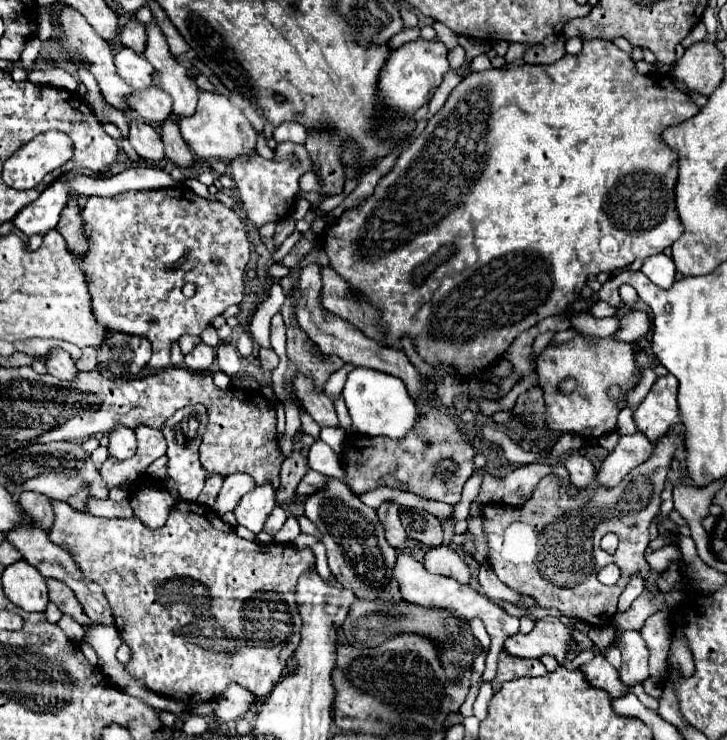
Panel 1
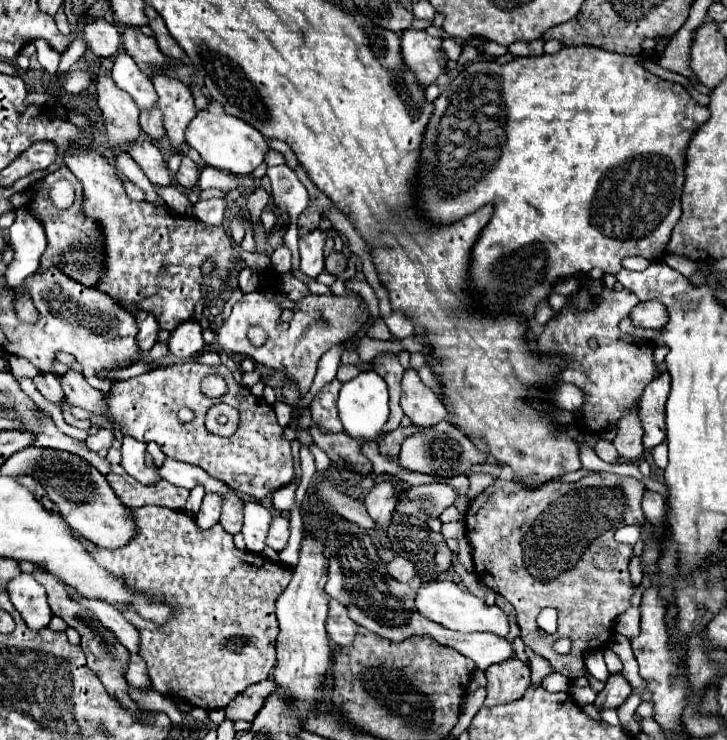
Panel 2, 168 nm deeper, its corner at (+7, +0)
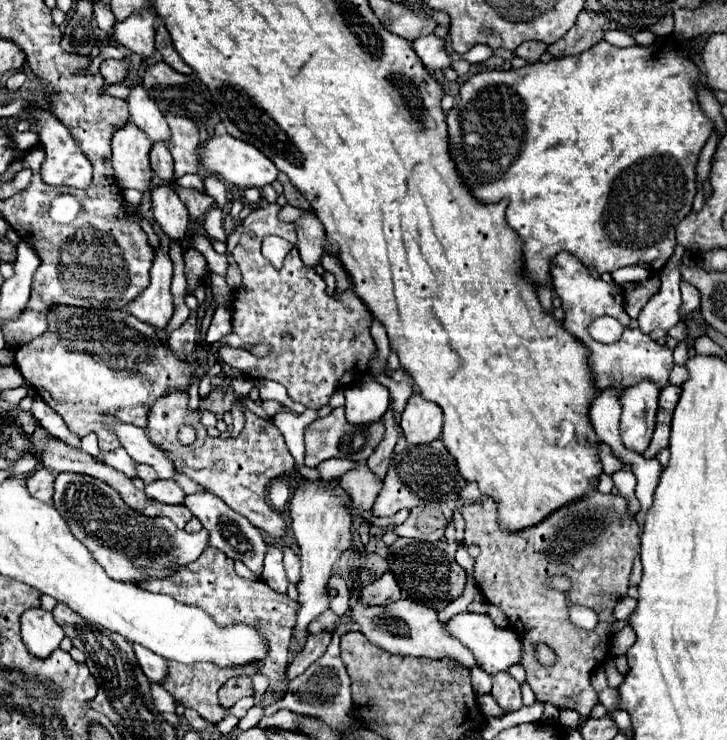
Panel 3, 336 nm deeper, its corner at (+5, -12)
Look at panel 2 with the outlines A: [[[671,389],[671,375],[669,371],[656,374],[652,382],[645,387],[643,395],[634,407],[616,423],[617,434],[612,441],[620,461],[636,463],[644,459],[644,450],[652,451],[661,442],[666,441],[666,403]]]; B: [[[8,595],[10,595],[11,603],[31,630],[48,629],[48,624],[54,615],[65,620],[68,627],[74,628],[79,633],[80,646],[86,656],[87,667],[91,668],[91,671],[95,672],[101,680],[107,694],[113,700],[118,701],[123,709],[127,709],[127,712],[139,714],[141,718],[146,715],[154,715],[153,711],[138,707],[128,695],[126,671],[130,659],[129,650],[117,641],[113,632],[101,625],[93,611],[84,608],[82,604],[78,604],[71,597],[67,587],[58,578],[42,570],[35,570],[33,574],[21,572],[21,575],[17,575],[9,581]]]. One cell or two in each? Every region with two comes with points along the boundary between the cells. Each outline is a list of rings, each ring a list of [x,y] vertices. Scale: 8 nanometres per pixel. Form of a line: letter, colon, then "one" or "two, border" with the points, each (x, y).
A: two, border (637, 404), (637, 411), (643, 428), (641, 442), (644, 449)
B: two, border (33, 574), (45, 590), (47, 603), (53, 615)

